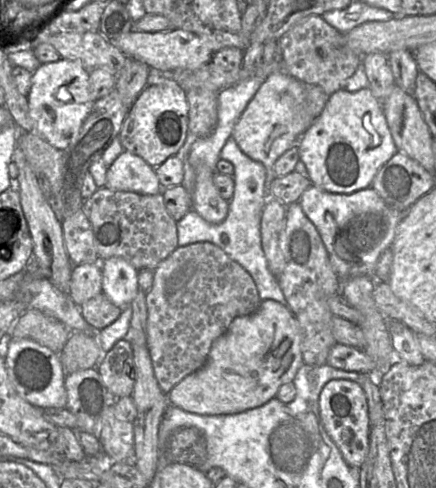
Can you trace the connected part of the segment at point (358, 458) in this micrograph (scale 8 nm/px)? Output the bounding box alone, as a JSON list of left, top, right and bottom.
[319,380,370,470]

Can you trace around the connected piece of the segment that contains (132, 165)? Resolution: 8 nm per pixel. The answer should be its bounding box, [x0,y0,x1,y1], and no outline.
[105,150,162,195]

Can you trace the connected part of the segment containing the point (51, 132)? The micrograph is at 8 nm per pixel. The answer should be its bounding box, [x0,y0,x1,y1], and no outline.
[27,58,95,150]

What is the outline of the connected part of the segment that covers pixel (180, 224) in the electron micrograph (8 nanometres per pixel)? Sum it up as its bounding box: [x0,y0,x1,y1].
[177,136,286,305]

